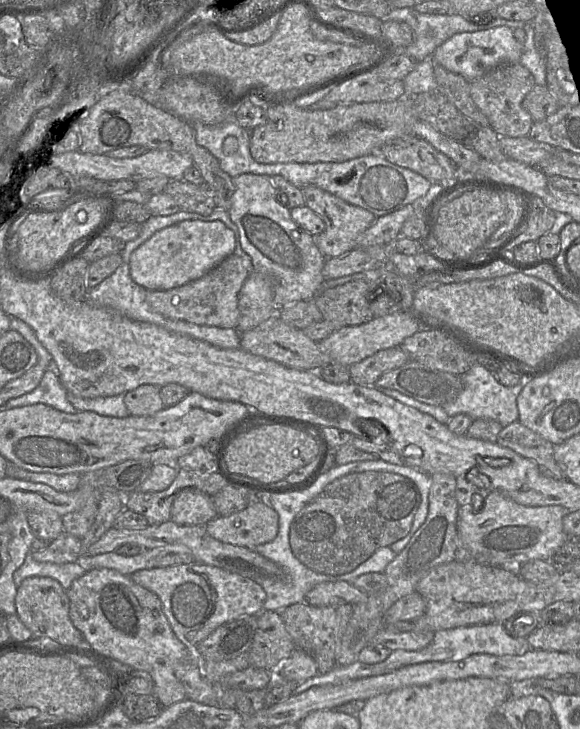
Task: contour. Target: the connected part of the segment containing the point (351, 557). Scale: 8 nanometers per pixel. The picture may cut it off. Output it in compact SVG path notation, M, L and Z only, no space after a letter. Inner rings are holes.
M379 471L346 474L329 483L297 513L289 531L291 551L317 573L349 574L378 549L407 536L420 504L419 488L405 476Z

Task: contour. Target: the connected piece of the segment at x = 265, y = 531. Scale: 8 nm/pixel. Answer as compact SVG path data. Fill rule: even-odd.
M267 501L251 502L240 512L229 516L217 515L205 528L216 540L254 549L276 538L279 515Z

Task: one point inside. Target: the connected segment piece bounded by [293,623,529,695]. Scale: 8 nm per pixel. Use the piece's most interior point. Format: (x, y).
(451, 645)

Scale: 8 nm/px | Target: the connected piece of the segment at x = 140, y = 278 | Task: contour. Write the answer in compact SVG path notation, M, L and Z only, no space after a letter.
M184 220L155 232L132 252L130 277L146 290L170 290L201 278L234 251L234 232L221 221Z

